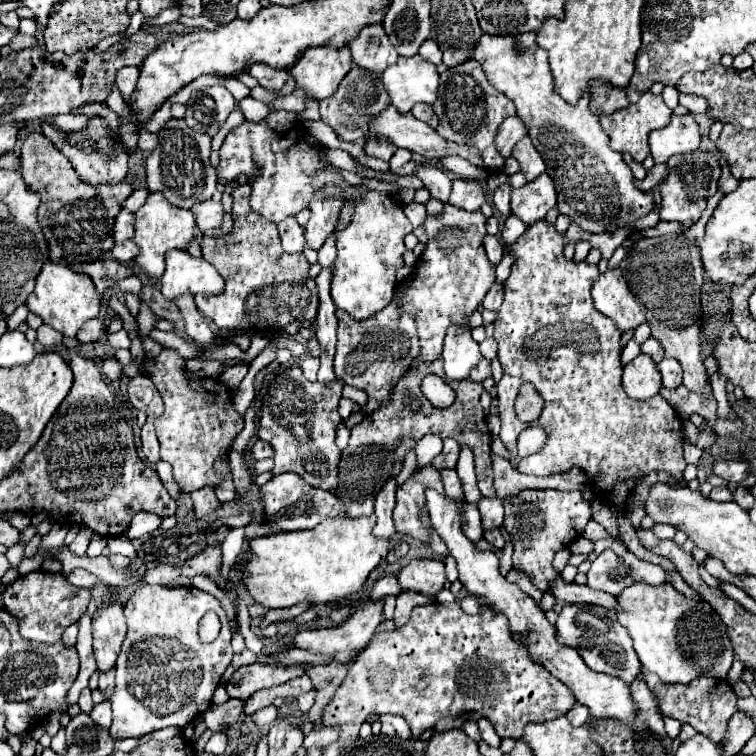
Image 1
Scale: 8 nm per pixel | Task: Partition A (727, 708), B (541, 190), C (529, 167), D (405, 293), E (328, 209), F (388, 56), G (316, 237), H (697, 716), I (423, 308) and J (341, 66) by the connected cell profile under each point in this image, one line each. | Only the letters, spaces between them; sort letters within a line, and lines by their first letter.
A H
B
C
D I
E G
F
J

